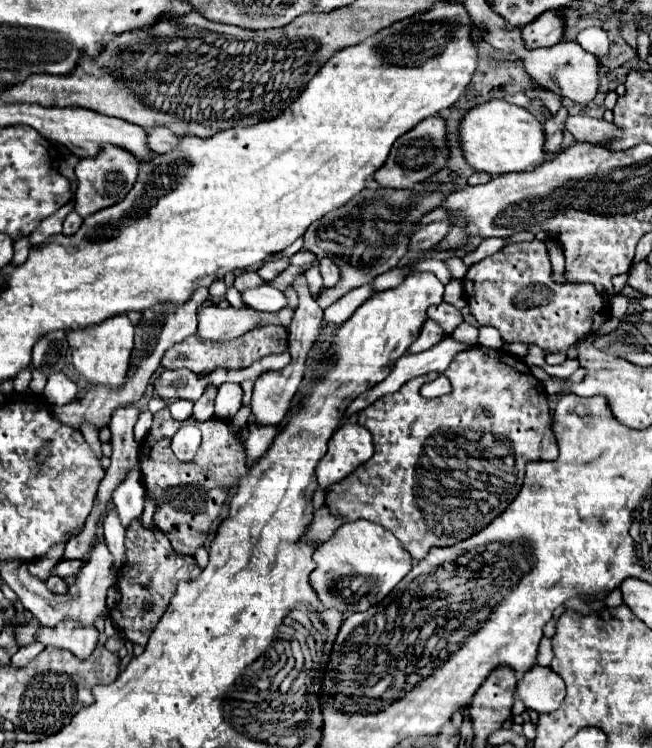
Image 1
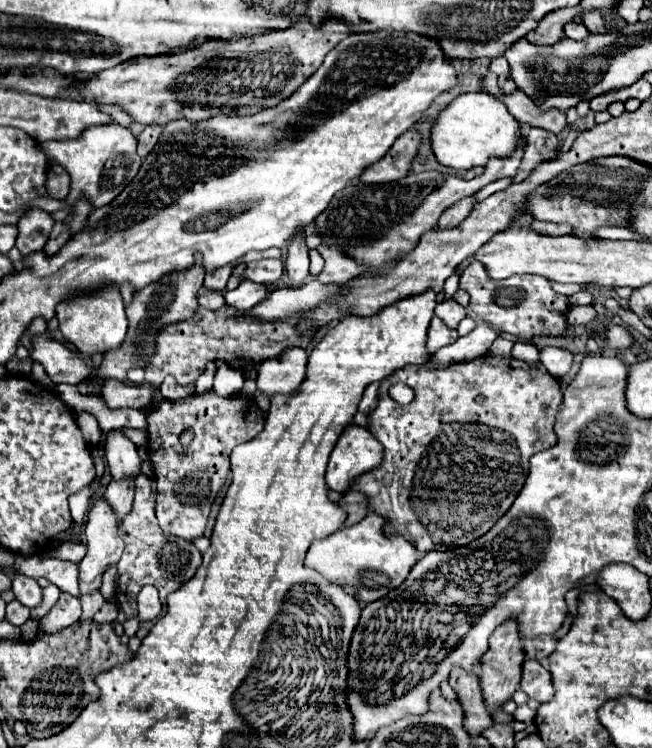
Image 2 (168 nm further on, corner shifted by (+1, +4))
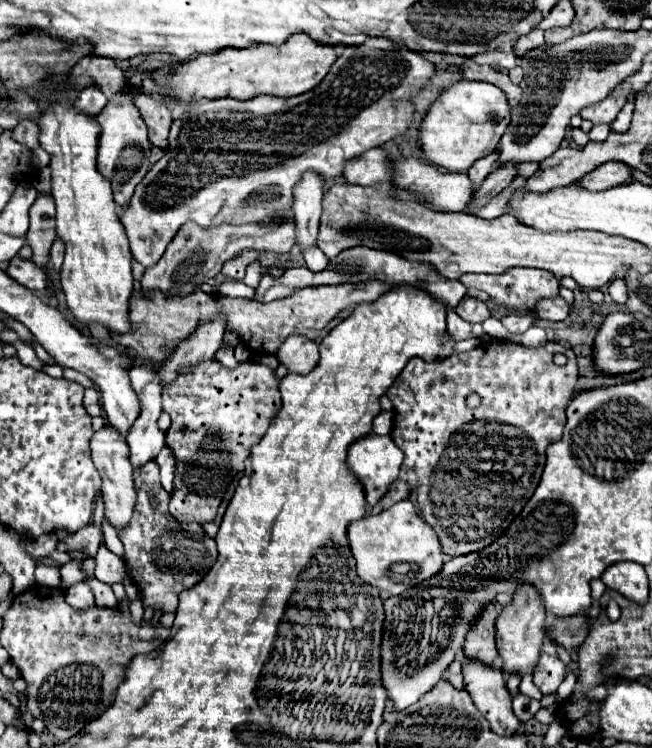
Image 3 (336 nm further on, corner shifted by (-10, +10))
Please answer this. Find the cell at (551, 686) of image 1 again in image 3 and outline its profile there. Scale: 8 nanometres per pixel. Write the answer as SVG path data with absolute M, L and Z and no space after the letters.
M541 654L537 670L533 672L533 682L543 694L555 694L565 678L565 664L557 656Z

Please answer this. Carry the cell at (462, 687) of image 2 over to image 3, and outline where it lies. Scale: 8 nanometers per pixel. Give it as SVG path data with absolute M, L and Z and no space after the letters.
M489 606L481 618L475 622L471 632L467 634L465 640L465 658L469 660L479 660L483 664L493 664L497 656L495 648L495 618L497 610L495 606Z

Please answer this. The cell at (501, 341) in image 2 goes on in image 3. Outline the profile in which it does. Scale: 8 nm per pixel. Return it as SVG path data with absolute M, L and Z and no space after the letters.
M453 308L447 310L447 332L449 332L449 336L451 336L453 340L457 340L457 342L459 342L459 340L467 340L467 338L479 338L481 342L497 340L497 338L485 334L483 328L481 328L481 324L469 324L469 322L465 322L461 316L455 314Z

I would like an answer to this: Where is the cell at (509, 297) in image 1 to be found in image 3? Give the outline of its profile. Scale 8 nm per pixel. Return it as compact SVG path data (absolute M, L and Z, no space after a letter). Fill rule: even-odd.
M511 268L511 272L507 274L467 274L459 278L467 288L479 288L483 292L489 294L489 298L505 308L511 308L515 312L531 312L535 310L537 302L543 298L555 298L559 296L559 280L551 274L551 272L539 272L535 268ZM505 280L505 282L501 282ZM509 284L509 286L507 286Z

